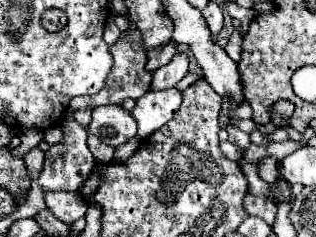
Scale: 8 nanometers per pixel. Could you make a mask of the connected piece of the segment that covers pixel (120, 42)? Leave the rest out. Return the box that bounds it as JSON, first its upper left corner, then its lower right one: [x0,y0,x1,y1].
[68,30,154,110]

